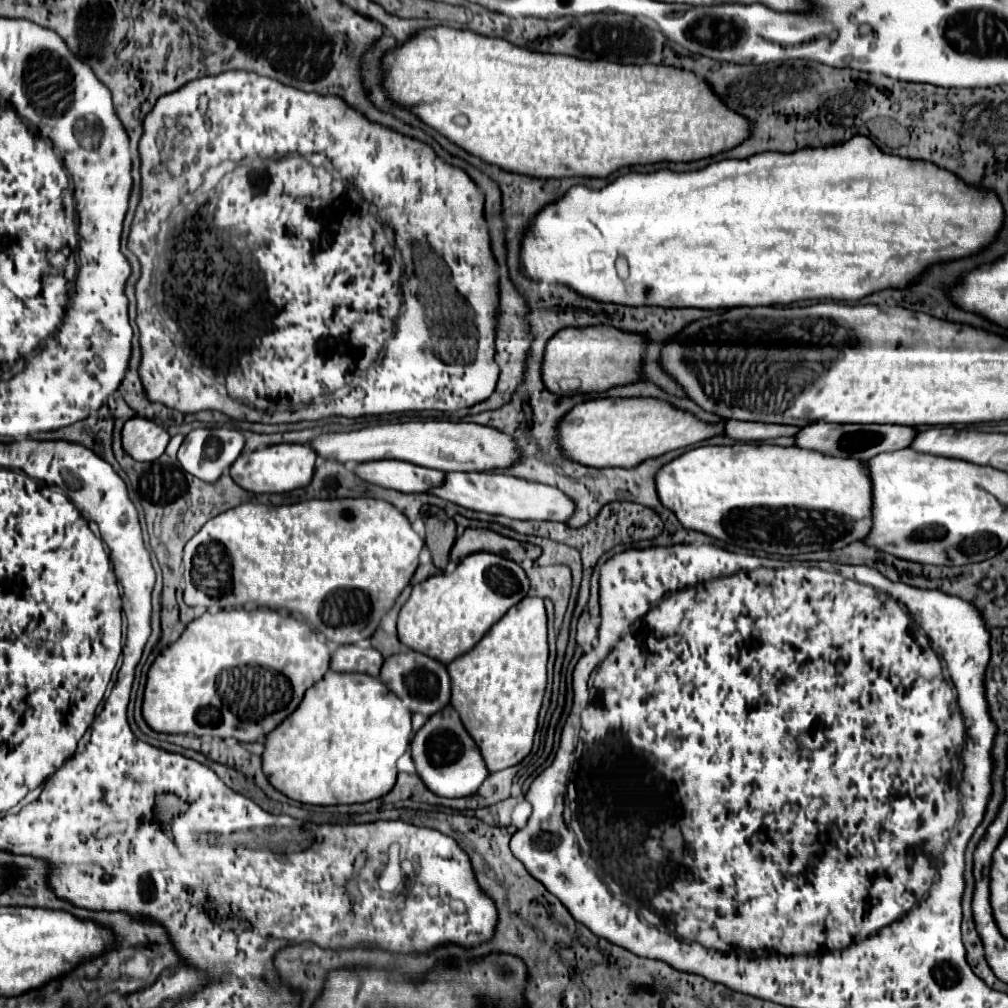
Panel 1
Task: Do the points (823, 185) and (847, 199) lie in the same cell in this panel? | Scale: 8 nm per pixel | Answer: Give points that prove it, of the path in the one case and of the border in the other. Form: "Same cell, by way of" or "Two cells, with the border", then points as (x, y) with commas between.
Same cell, by way of (833, 194)

